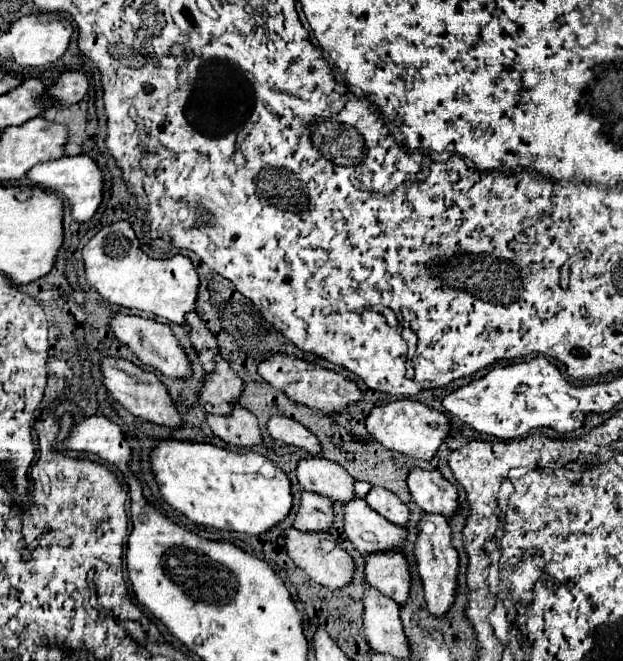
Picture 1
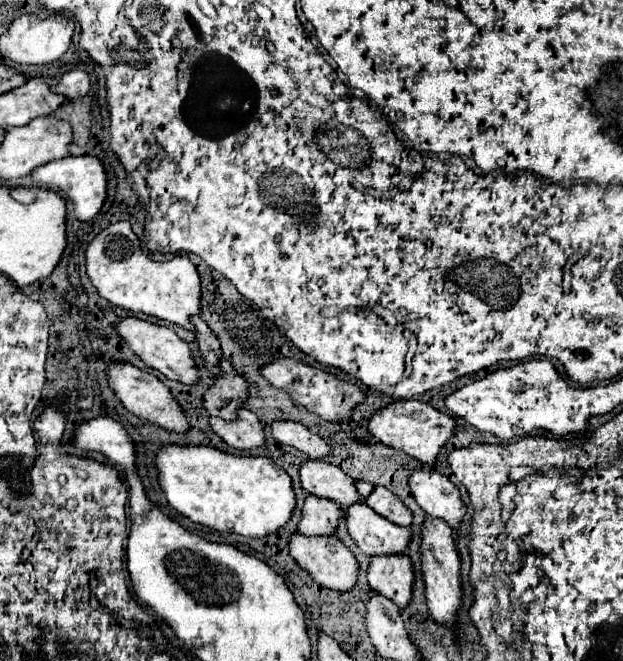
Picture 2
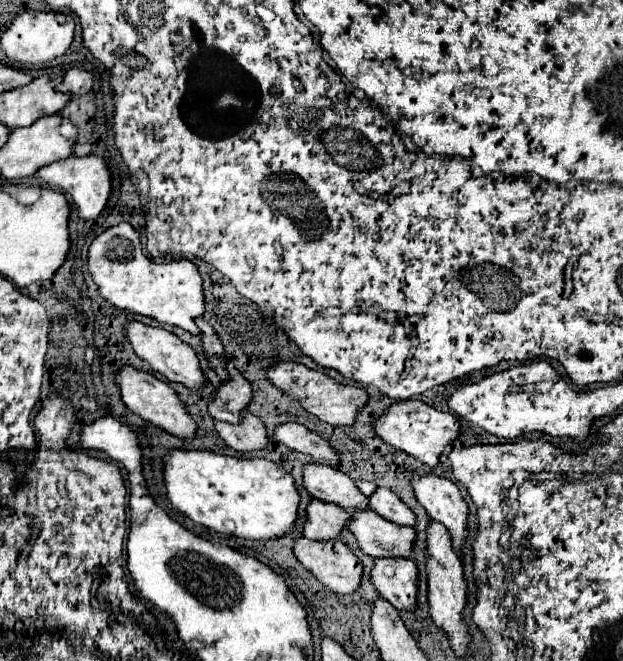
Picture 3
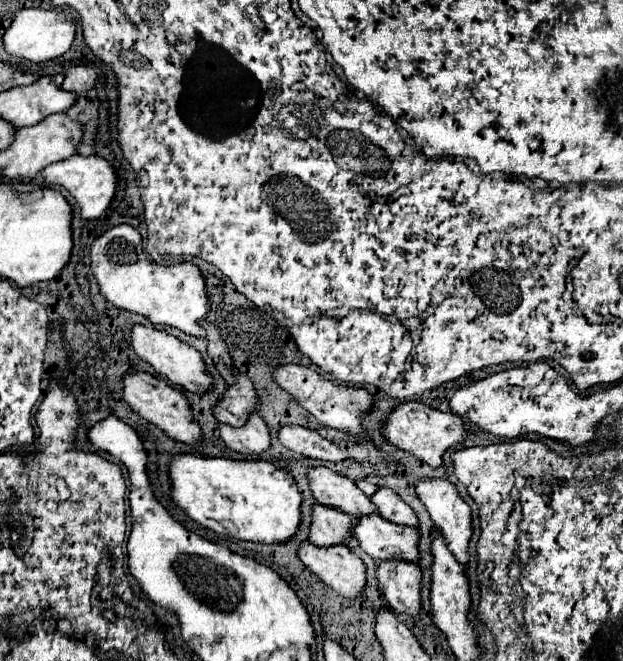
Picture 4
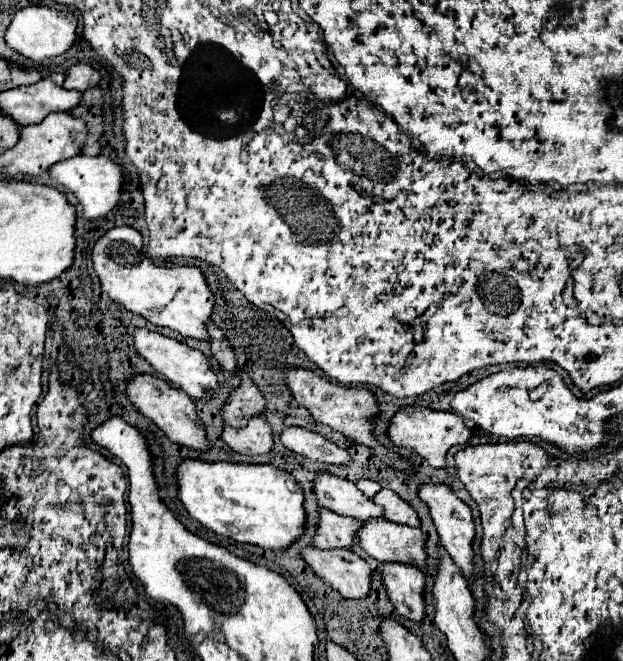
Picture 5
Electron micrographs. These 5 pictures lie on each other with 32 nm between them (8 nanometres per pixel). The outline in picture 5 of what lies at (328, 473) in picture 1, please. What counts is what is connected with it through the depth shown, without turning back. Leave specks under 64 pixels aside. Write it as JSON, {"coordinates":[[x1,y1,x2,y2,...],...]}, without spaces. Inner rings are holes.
{"coordinates":[[316,472,312,484,318,496,318,504,322,508,340,512,344,516,352,516,356,520,382,516,382,508,376,506,370,498,366,498,356,488,356,484,346,478,340,478,330,472]]}

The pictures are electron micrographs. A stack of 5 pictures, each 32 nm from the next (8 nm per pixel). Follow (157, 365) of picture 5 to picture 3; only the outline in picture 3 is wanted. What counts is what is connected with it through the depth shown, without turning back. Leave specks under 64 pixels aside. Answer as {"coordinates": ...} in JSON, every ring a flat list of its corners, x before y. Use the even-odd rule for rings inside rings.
{"coordinates":[[128,320,124,324,124,336,132,344,132,350,144,362,148,362,152,370,160,372,166,380,180,382,180,384,184,384,188,388,194,388,194,390,202,386,204,376,202,376,202,368,200,368,200,362,198,362,196,352,188,344,184,344,176,334,172,334,170,330,160,328,160,326,148,326,148,324,138,322,138,320]]}

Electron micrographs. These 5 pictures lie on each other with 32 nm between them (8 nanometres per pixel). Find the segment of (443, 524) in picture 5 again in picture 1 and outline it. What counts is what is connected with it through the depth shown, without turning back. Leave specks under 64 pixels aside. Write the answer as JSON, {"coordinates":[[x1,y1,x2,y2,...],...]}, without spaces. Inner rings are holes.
{"coordinates":[[410,468,408,488,412,500,424,512,438,512,446,518,458,510,458,490,440,472,428,468]]}

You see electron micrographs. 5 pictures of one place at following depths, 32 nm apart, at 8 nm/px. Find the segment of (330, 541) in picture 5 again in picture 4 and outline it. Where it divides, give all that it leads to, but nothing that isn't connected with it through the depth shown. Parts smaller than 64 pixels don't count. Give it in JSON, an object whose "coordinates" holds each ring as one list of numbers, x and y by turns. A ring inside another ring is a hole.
{"coordinates":[[314,502,308,540,320,546,332,546,338,542,346,544,346,538,352,532,354,524,356,524,356,518,352,514]]}

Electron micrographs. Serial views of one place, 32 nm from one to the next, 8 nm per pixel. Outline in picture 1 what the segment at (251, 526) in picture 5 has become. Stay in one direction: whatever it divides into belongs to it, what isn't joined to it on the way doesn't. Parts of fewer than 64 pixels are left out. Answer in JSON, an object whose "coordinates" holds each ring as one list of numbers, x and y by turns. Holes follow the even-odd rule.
{"coordinates":[[162,438,150,452,150,468,162,498,196,524,262,534,284,520,292,506,288,476,258,452,234,452,206,442]]}

